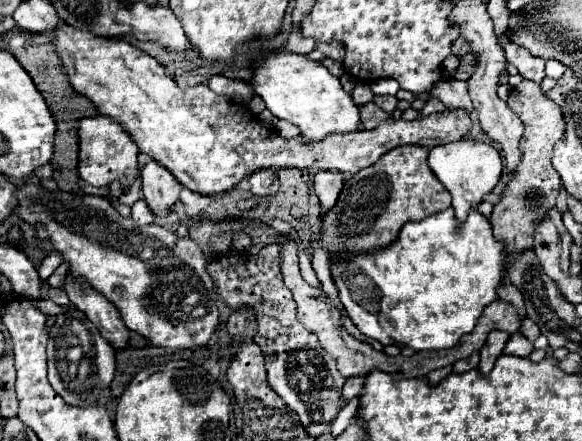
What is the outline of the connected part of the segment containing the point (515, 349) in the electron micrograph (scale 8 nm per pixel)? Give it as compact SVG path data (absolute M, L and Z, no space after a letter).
M516 332L516 334L512 334L512 336L510 336L510 340L508 340L506 348L504 348L504 354L512 354L512 356L528 358L532 350L534 350L532 342L530 342L530 340L526 340L520 332Z

